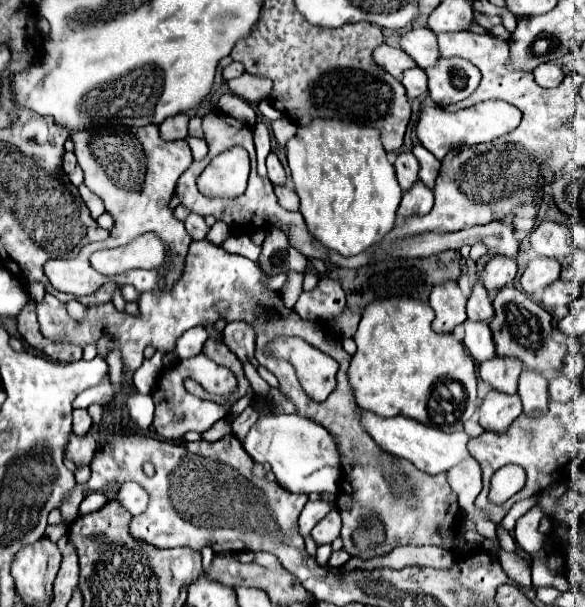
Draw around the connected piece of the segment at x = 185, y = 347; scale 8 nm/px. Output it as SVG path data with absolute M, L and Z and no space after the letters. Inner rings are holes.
M197 325L181 335L175 351L177 351L179 359L189 359L189 357L195 357L201 353L201 347L205 341L207 341L207 331L205 331L205 327Z

